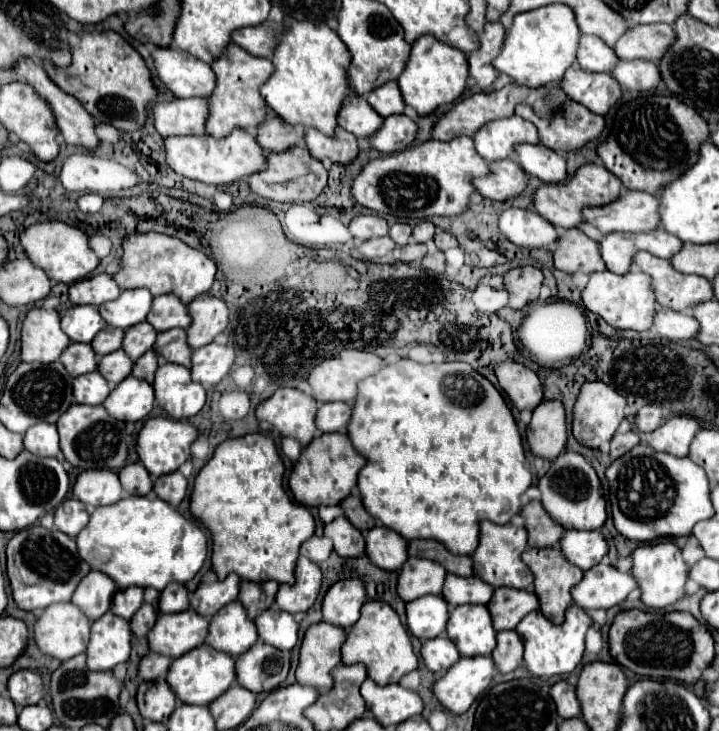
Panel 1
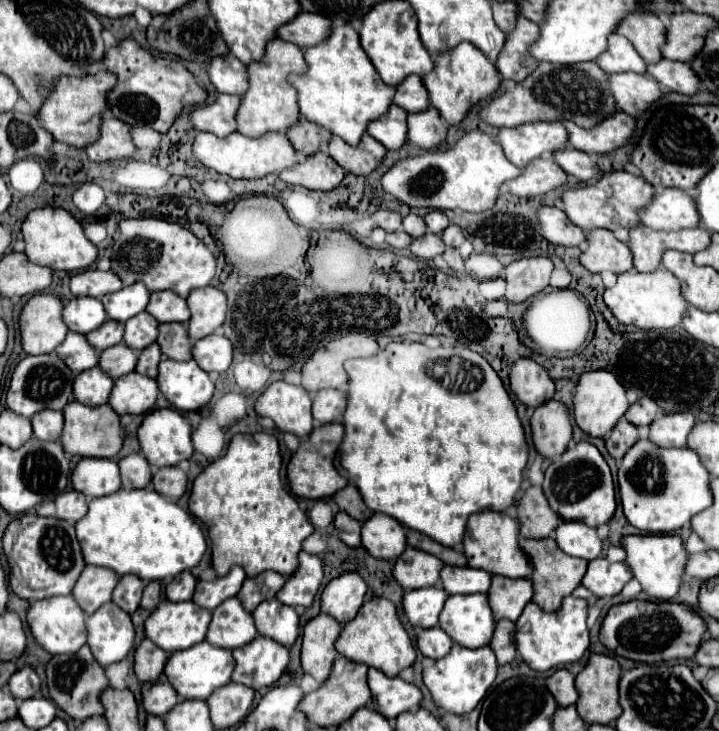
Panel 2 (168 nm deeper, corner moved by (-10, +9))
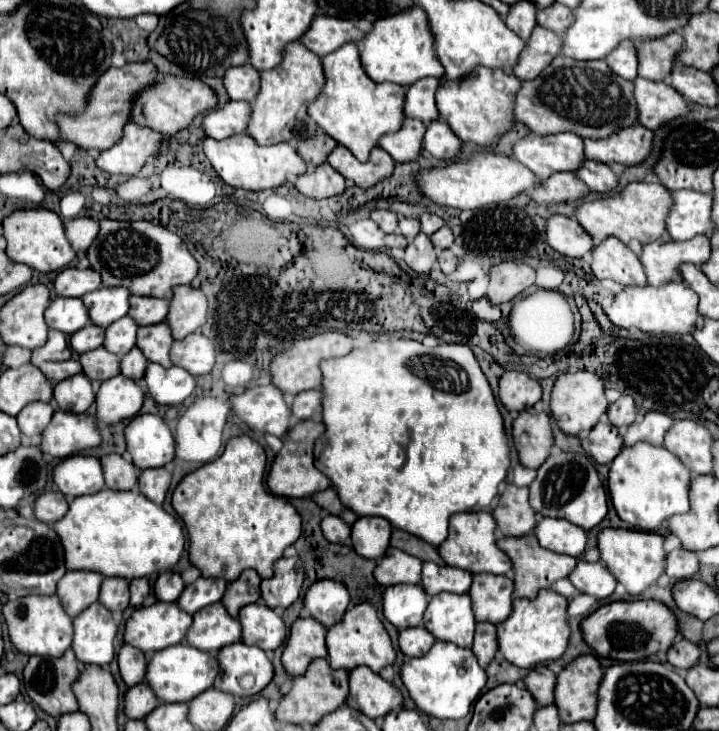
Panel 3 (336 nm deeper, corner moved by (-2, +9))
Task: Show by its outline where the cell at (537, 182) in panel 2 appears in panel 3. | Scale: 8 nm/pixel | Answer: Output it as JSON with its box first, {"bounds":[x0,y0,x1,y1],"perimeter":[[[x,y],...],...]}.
{"bounds":[532,172,590,204],"perimeter":[[[560,172],[552,174],[546,182],[540,182],[532,190],[532,198],[538,204],[550,204],[550,202],[574,202],[590,194],[590,188],[574,174],[574,172]]]}

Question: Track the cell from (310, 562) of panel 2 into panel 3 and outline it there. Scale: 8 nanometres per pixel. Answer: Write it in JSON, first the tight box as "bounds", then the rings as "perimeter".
{"bounds":[262,556,304,608],"perimeter":[[[298,556],[280,558],[274,562],[274,576],[262,580],[262,602],[268,608],[288,608],[300,594],[304,582],[304,568]]]}

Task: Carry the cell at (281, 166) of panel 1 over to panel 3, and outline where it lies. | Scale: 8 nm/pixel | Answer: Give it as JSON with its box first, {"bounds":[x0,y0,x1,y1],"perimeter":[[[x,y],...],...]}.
{"bounds":[294,162,346,198],"perimeter":[[[326,162],[316,166],[312,172],[306,172],[304,176],[296,178],[294,186],[308,198],[332,198],[332,196],[340,196],[346,190],[346,180],[332,170],[332,166],[328,166]]]}

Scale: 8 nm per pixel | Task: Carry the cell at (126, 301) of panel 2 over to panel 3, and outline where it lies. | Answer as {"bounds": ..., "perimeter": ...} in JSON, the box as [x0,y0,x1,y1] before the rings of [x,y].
{"bounds":[82,288,128,328],"perimeter":[[[98,288],[92,294],[84,294],[82,302],[88,310],[90,322],[106,328],[118,318],[128,314],[128,290],[126,288]]]}

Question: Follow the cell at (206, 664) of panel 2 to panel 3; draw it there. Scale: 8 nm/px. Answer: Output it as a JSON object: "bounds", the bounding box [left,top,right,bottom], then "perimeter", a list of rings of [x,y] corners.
{"bounds":[146,644,218,702],"perimeter":[[[176,644],[170,648],[158,650],[150,658],[148,670],[146,670],[146,682],[148,686],[152,686],[154,694],[162,702],[190,702],[200,692],[212,688],[216,674],[218,674],[218,662],[214,654],[202,652],[188,644]]]}

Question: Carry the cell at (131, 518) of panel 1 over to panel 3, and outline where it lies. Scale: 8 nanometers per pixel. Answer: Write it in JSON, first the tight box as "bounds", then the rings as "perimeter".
{"bounds":[54,490,184,580],"perimeter":[[[100,490],[96,494],[74,498],[68,512],[54,524],[64,546],[68,570],[92,570],[102,576],[120,576],[126,580],[158,572],[158,566],[172,568],[184,552],[182,526],[162,506],[136,490]]]}

